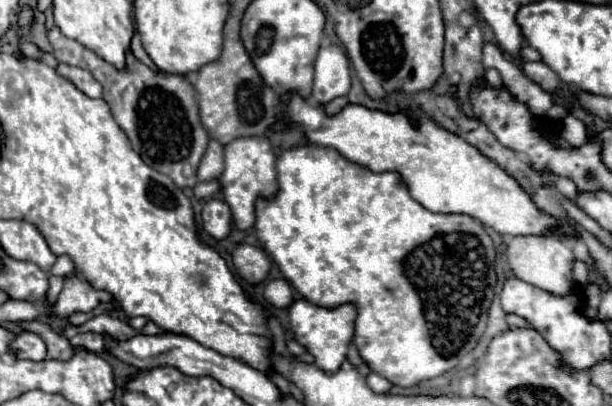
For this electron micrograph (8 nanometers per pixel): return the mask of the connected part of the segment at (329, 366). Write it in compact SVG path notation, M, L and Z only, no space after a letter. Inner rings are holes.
M298 299L288 309L290 329L294 333L294 339L306 347L306 351L314 357L314 365L322 369L324 373L332 375L340 369L340 365L346 361L348 345L354 337L354 321L356 321L356 309L352 305L340 305L336 309L324 309L316 307L304 299Z

